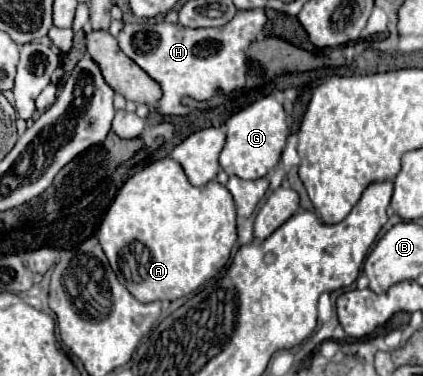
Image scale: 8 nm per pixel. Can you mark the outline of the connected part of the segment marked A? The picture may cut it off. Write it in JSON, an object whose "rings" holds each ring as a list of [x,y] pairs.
{"rings":[[[164,157],[140,169],[122,185],[100,225],[98,241],[118,281],[138,301],[174,301],[190,295],[200,285],[216,277],[228,263],[230,251],[238,241],[236,207],[232,203],[232,195],[228,195],[228,189],[224,185],[210,181],[204,187],[194,187],[188,181],[182,165],[172,157]]]}

